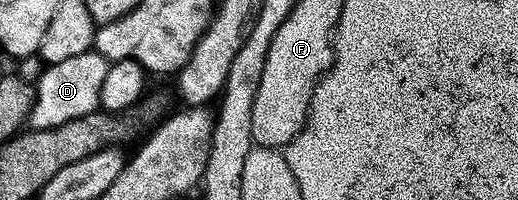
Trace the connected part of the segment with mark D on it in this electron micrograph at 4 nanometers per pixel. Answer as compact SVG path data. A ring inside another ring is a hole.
M89 50L82 54L74 54L74 58L66 58L66 62L47 65L40 75L40 79L35 82L36 97L32 103L32 114L30 124L32 128L53 128L62 126L62 122L70 122L74 118L89 116L91 112L100 108L100 91L102 82L106 82L106 70L109 61L101 52Z

